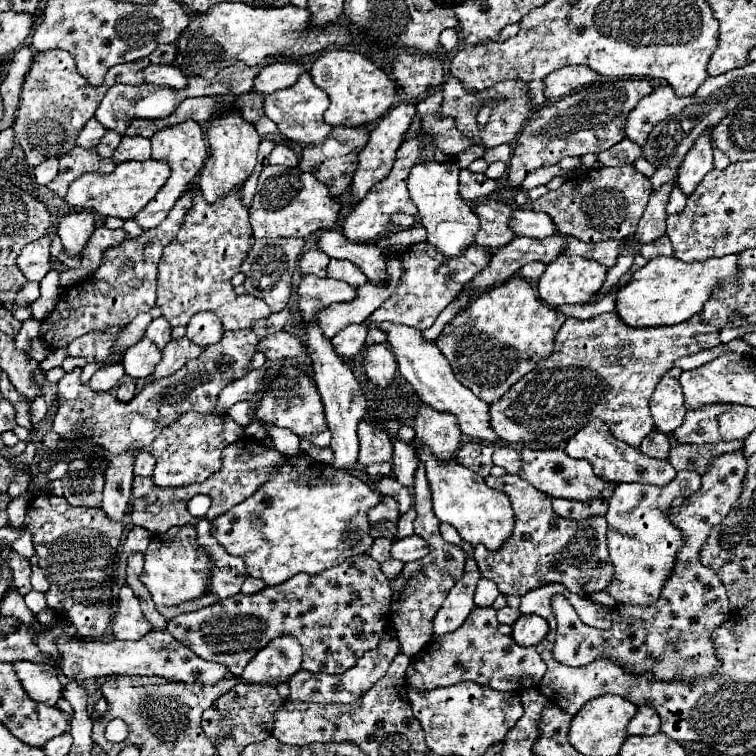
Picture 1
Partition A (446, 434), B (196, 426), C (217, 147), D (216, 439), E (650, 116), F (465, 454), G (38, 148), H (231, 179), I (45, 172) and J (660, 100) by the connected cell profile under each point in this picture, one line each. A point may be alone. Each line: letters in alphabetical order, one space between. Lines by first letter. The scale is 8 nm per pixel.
A
B D
C H
E J
F
G
I

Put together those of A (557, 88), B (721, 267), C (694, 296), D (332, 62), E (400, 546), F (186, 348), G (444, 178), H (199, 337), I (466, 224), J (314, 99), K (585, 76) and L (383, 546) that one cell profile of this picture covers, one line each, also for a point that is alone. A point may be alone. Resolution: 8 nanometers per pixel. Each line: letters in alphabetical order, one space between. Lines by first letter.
A K
B C
D
E
F
G I
H
J
L

